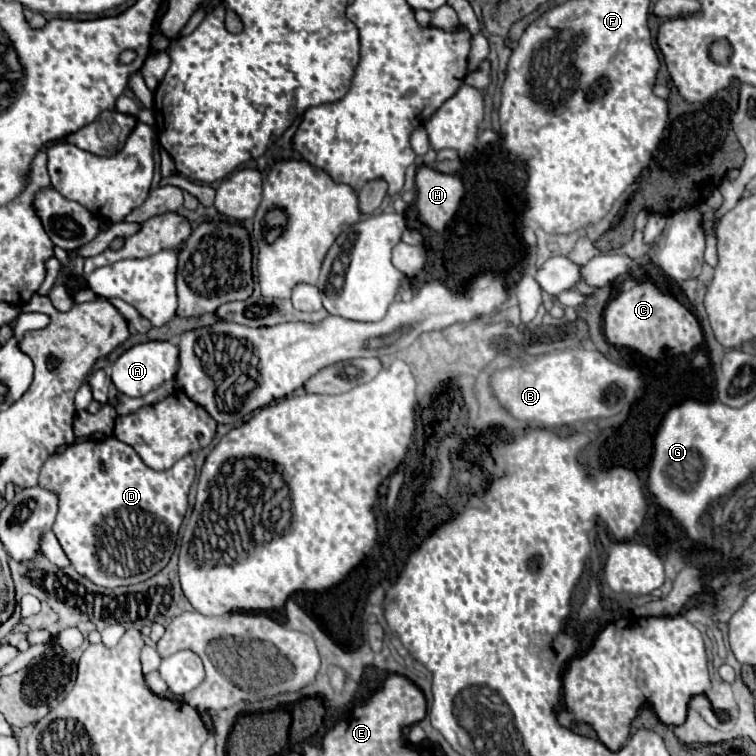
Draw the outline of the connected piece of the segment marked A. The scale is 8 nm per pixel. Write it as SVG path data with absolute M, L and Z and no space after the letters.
M149 341L149 343L141 343L141 345L131 347L129 351L125 351L113 363L111 379L113 379L113 385L117 387L119 393L123 393L127 397L143 397L149 391L163 385L165 381L171 381L173 375L177 373L177 367L179 367L179 351L173 343Z

